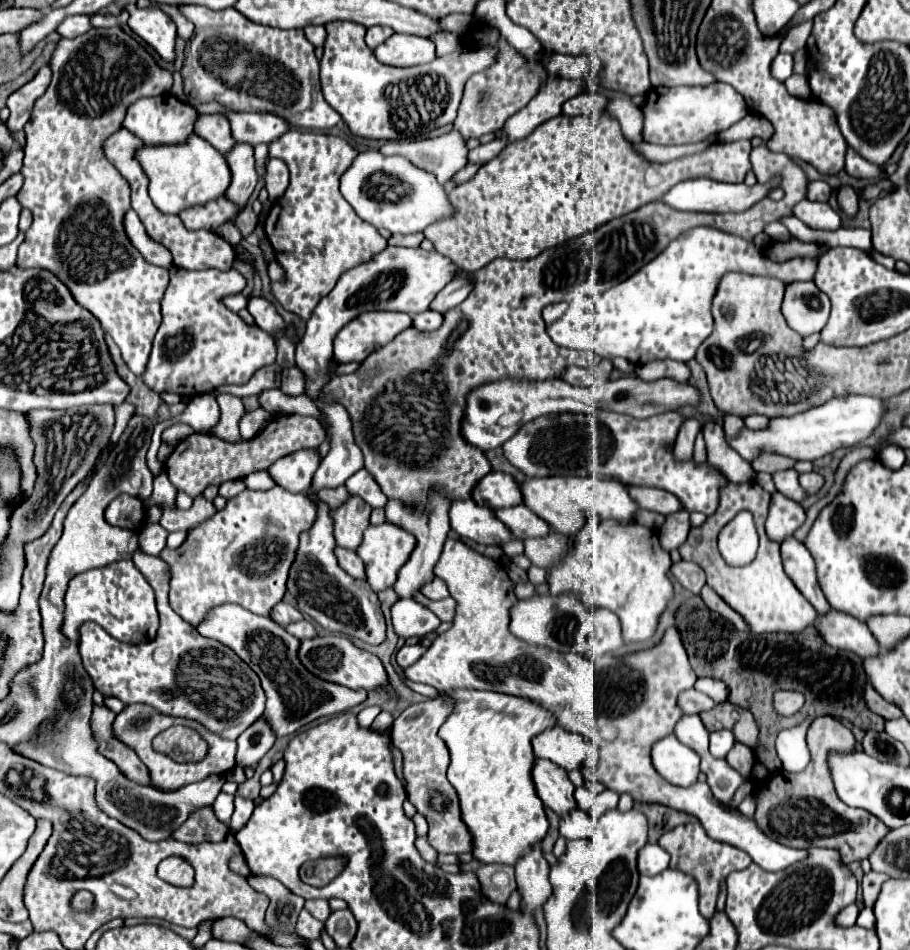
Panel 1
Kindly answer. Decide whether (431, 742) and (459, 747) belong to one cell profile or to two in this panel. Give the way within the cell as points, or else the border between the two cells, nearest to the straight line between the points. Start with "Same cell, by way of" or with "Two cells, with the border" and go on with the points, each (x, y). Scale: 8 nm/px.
Two cells, with the border (455, 707), (438, 732), (438, 736), (444, 740), (449, 750), (450, 763), (447, 769), (447, 777), (450, 784), (454, 787)

